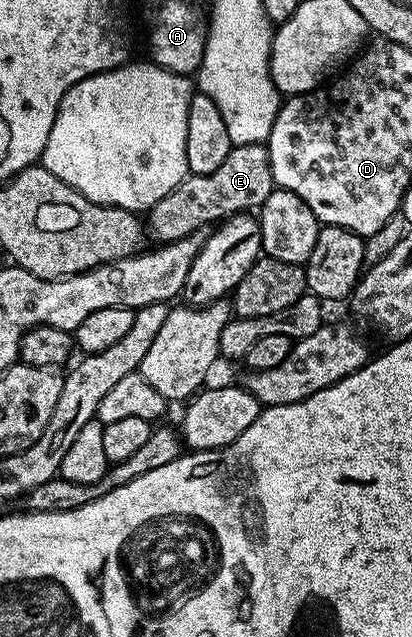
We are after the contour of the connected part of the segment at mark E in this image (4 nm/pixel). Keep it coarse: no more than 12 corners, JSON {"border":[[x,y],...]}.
{"border":[[264,143],[188,173],[145,214],[166,244],[262,207],[275,189]]}

